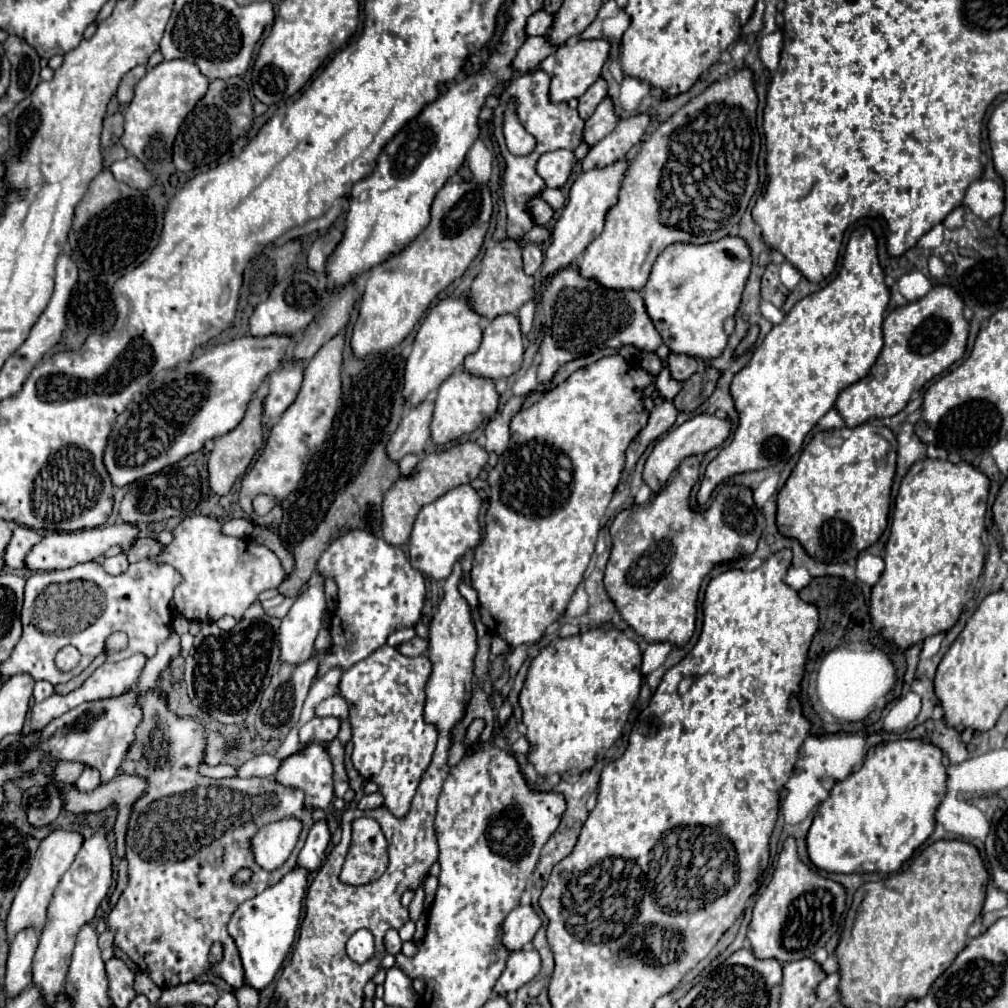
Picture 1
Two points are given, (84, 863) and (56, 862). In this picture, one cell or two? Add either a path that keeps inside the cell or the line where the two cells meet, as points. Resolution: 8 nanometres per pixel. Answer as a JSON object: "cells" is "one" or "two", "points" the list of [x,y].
{"cells":"two","points":[[47,916],[48,907],[53,901],[55,890],[60,884],[62,877],[66,874],[66,871],[72,866],[78,851],[82,848],[83,841]]}

